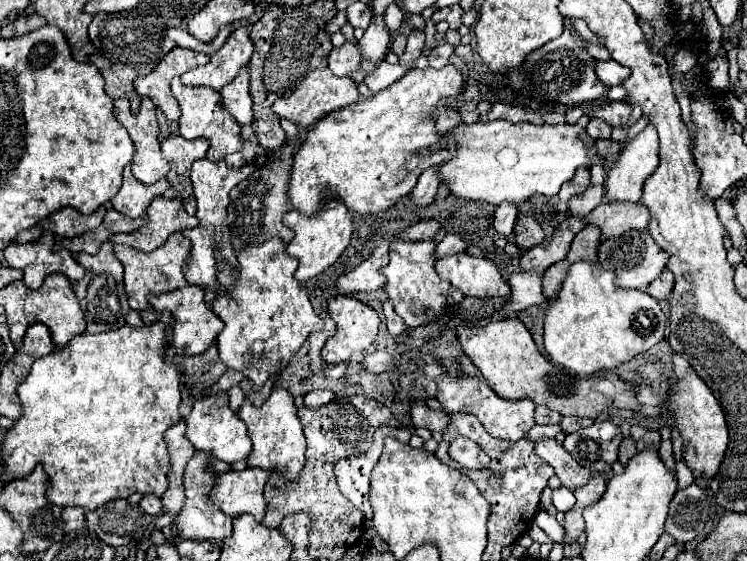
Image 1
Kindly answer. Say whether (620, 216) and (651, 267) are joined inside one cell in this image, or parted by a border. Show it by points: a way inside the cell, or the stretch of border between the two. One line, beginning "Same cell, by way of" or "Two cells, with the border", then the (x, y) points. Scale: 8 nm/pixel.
Two cells, with the border (603, 240), (618, 237), (622, 234), (627, 234), (631, 231), (649, 231)

